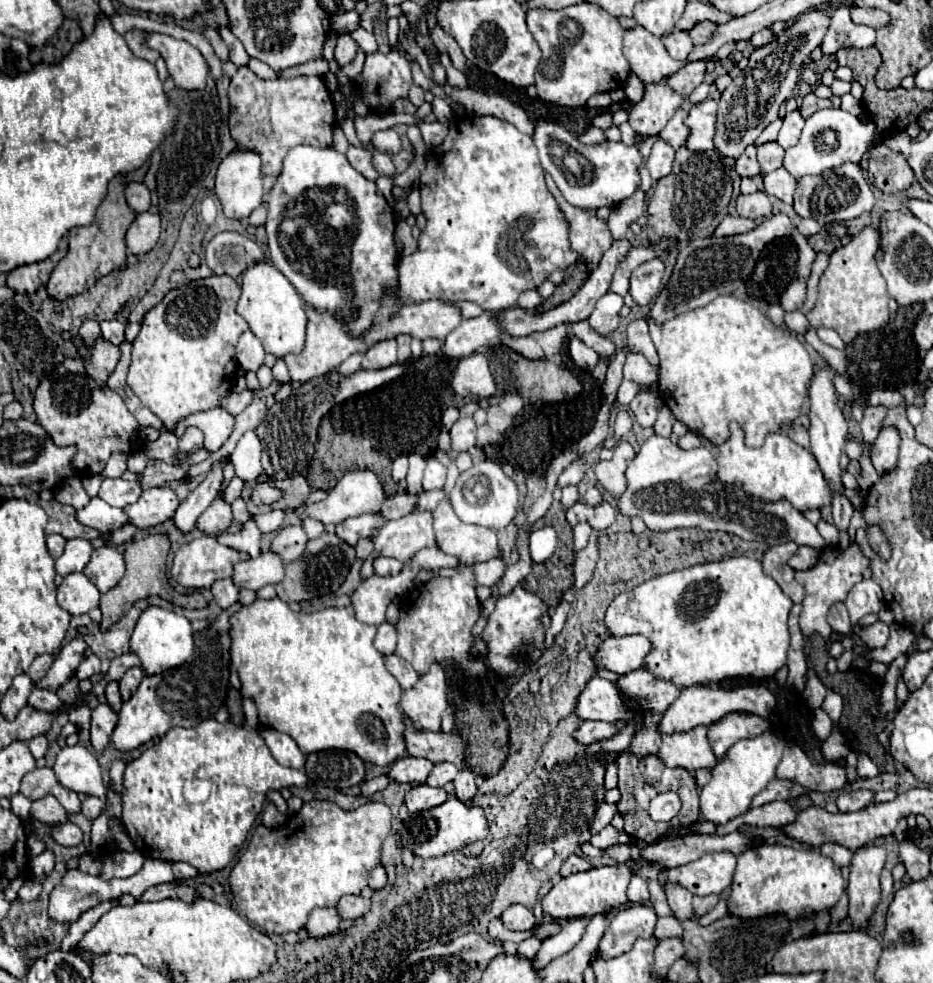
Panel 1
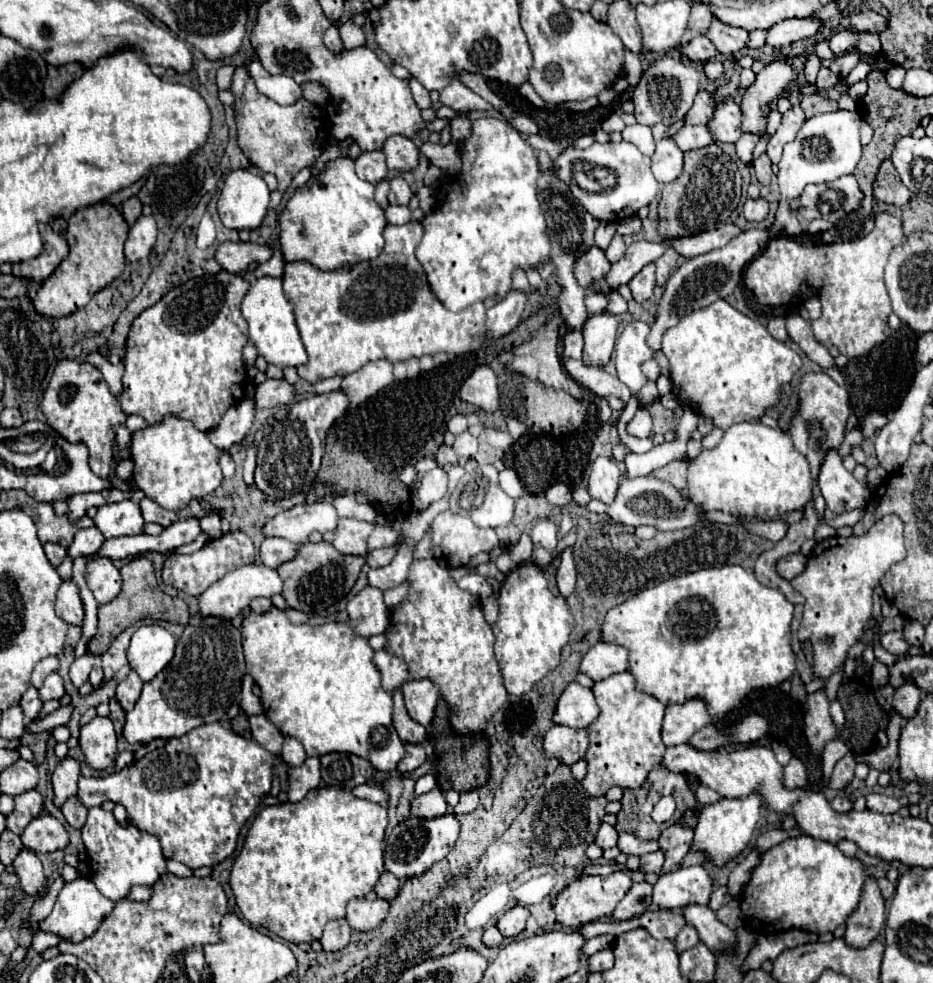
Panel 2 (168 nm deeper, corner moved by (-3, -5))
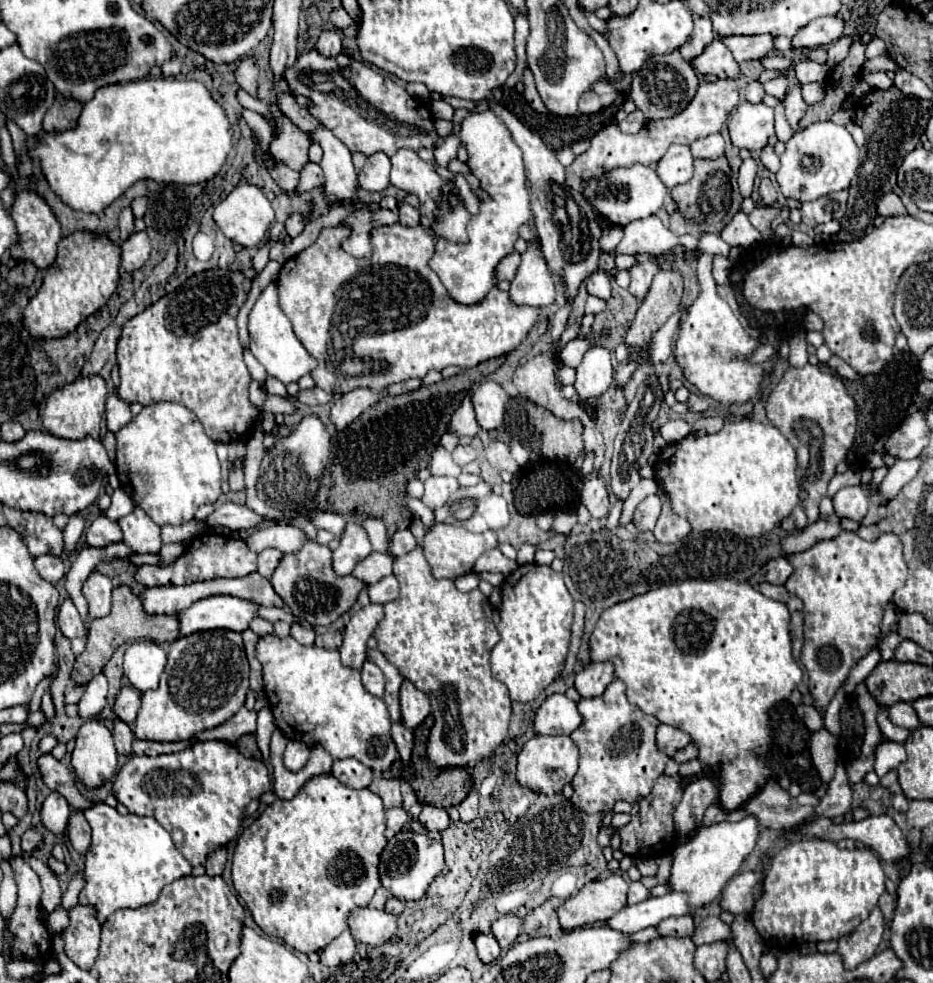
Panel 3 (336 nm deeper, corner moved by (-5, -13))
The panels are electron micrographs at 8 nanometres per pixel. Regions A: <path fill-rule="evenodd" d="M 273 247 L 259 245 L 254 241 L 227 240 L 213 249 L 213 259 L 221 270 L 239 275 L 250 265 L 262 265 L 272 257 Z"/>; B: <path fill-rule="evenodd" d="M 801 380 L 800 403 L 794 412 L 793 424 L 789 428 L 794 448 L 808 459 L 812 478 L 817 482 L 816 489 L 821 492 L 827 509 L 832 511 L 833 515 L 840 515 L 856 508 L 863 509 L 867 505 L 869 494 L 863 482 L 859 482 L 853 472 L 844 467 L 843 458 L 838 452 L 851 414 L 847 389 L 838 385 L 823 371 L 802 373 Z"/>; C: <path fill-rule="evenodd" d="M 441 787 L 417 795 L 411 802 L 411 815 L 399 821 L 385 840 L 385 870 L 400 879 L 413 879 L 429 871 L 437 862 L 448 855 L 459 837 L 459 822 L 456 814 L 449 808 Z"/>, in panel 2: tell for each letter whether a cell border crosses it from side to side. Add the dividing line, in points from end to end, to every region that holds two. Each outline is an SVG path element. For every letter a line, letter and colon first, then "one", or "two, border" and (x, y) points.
A: one
B: two, border (837, 448), (831, 447), (823, 455), (816, 478)
C: two, border (450, 811), (431, 818), (411, 815)

